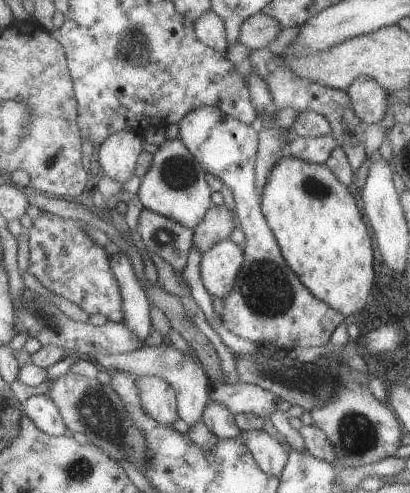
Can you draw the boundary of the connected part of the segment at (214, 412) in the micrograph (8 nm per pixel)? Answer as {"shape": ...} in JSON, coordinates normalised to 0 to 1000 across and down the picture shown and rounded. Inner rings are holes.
{"shape":[[[512,813],[493,852],[534,890],[571,890],[593,880],[590,868],[578,860],[576,840],[534,813]]]}

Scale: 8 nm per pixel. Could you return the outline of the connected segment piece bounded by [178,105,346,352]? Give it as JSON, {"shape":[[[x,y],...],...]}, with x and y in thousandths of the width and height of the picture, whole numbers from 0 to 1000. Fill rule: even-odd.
{"shape":[[[495,213],[451,233],[434,252],[437,272],[505,351],[532,357],[568,389],[573,430],[598,475],[598,531],[571,588],[546,609],[544,659],[563,675],[637,702],[663,700],[712,712],[722,706],[807,698],[812,673],[844,641],[802,621],[729,564],[698,529],[673,475],[639,424],[639,398],[624,379],[624,333],[637,268],[627,254],[595,249],[546,223]]]}

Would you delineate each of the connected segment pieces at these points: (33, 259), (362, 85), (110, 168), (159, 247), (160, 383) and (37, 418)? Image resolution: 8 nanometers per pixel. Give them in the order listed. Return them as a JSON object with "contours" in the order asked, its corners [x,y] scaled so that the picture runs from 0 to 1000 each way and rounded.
{"contours":[[[[105,432],[83,446],[68,471],[73,525],[66,550],[85,560],[102,580],[173,611],[217,639],[239,631],[263,651],[302,653],[302,604],[290,566],[273,546],[273,525],[266,523],[263,507],[215,473],[202,446],[161,444],[127,432]]],[[[871,156],[849,187],[866,227],[895,252],[922,252],[939,239],[954,211],[954,195],[920,160]]],[[[310,262],[266,278],[232,308],[232,320],[276,365],[310,369],[329,355],[341,312],[349,310],[349,274]]],[[[351,420],[334,456],[361,515],[390,515],[437,552],[456,540],[461,507],[473,499],[476,469],[439,450]]],[[[349,761],[334,773],[351,830],[366,846],[400,862],[417,862],[439,848],[434,799],[412,775],[373,761]]],[[[120,801],[78,803],[59,819],[59,840],[115,880],[137,886],[163,880],[166,864],[146,828]]]]}

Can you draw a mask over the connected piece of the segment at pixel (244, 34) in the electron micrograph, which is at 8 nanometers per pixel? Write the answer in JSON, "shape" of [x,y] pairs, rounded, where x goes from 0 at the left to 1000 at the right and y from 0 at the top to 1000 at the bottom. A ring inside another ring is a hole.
{"shape":[[[646,26],[620,28],[585,55],[585,83],[612,101],[651,97],[688,59],[671,34]]]}

